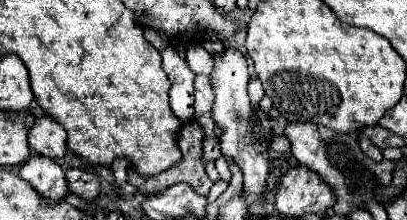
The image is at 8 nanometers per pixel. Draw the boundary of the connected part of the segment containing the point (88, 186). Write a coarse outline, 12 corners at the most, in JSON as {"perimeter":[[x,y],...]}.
{"perimeter":[[81,169],[65,173],[69,191],[85,201],[99,195],[99,179]]}

